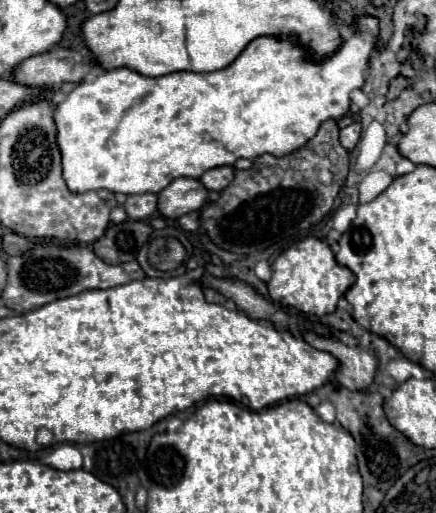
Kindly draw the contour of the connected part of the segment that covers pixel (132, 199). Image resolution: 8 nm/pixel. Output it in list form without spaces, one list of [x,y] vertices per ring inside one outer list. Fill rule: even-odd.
[[[134,194],[128,196],[122,204],[128,218],[132,220],[148,220],[156,214],[156,194]]]

